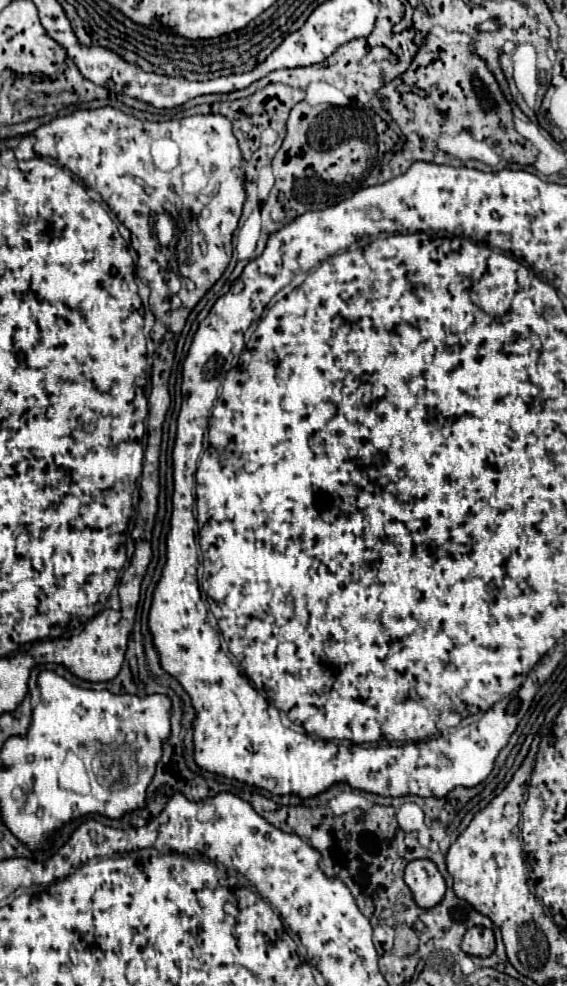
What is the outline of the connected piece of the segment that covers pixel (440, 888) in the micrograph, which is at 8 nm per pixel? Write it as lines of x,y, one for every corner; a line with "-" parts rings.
417,859
405,867
405,881
419,907
431,909
445,897
445,879
433,861

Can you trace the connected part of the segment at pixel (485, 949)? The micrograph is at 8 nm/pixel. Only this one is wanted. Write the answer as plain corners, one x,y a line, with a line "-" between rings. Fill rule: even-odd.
471,927
465,933
465,939
461,943
461,949
467,955
477,955
477,957
489,957
495,951
495,935
487,927

